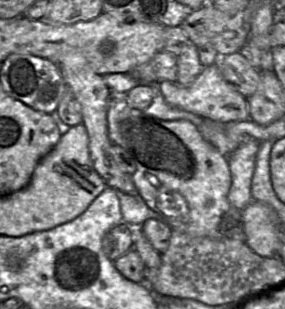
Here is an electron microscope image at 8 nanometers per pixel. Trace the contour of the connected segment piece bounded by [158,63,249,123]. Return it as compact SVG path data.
M216 63L205 67L195 81L187 87L177 82L162 81L158 83L158 88L169 105L204 119L222 123L249 120L247 99L225 81Z

